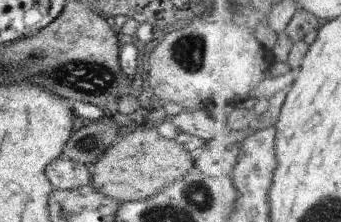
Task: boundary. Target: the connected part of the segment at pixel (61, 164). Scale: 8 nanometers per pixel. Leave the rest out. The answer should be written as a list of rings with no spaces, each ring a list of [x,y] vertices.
[[[62,154],[44,168],[44,174],[54,189],[72,190],[89,184],[87,166],[75,163]]]

